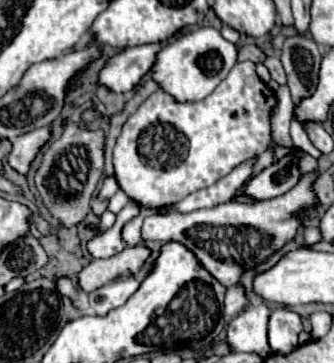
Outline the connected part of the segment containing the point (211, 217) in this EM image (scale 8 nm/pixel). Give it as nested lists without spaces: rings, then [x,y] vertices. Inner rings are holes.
[[[318,168],[302,174],[300,182],[286,194],[262,200],[262,202],[226,202],[208,210],[196,210],[190,214],[152,214],[144,218],[142,238],[170,242],[178,240],[186,244],[200,260],[200,264],[224,286],[234,286],[240,282],[246,270],[254,270],[258,264],[266,262],[274,252],[282,250],[298,234],[298,228],[304,226],[306,216],[312,214],[318,206],[318,196],[314,192],[314,182],[318,180]],[[260,230],[280,230],[280,236],[264,238]]]

